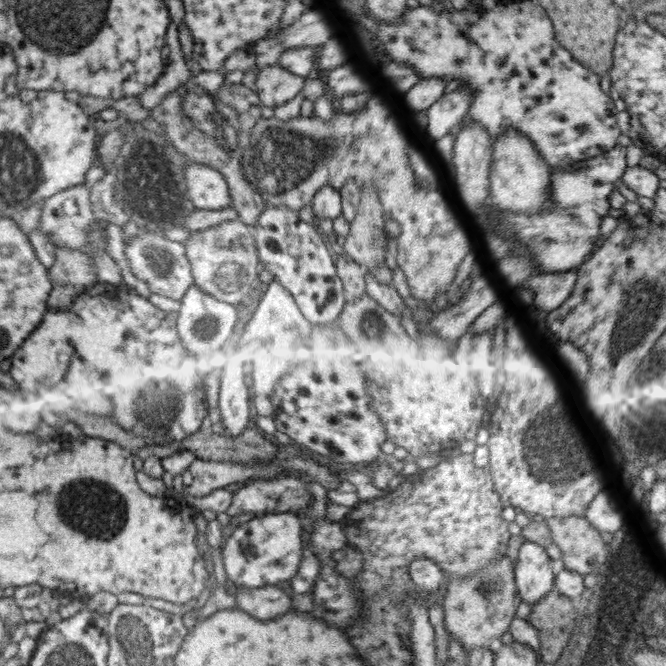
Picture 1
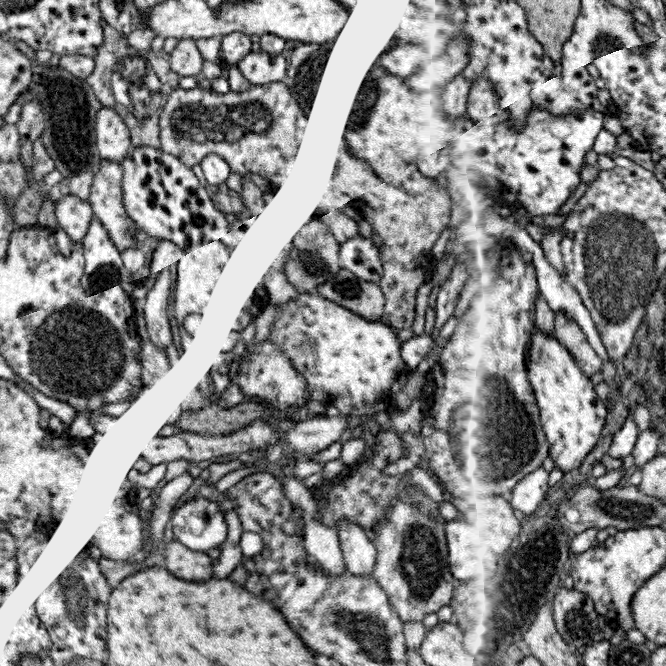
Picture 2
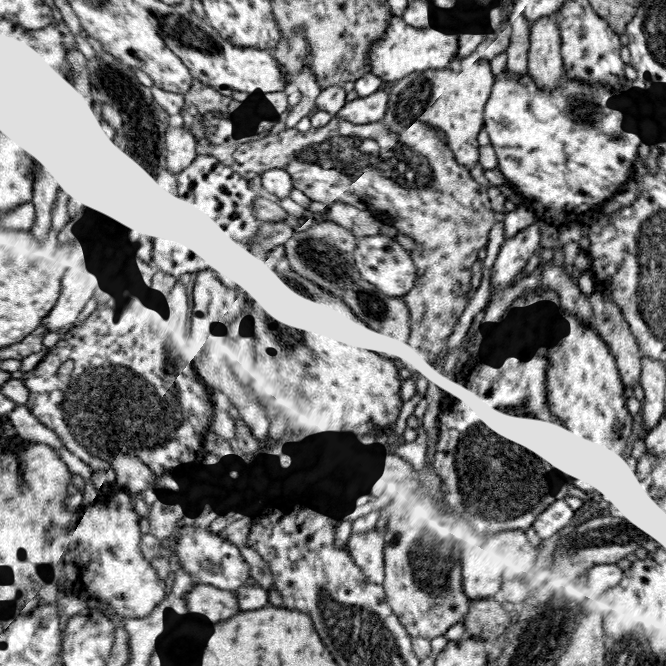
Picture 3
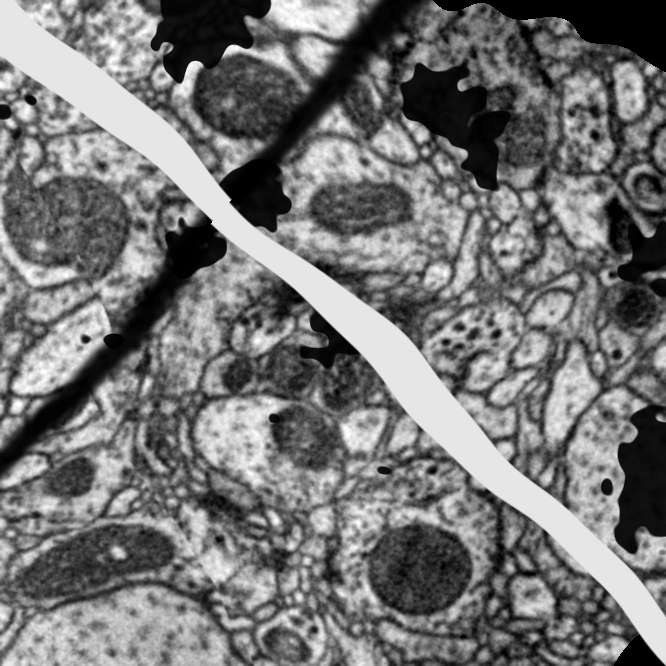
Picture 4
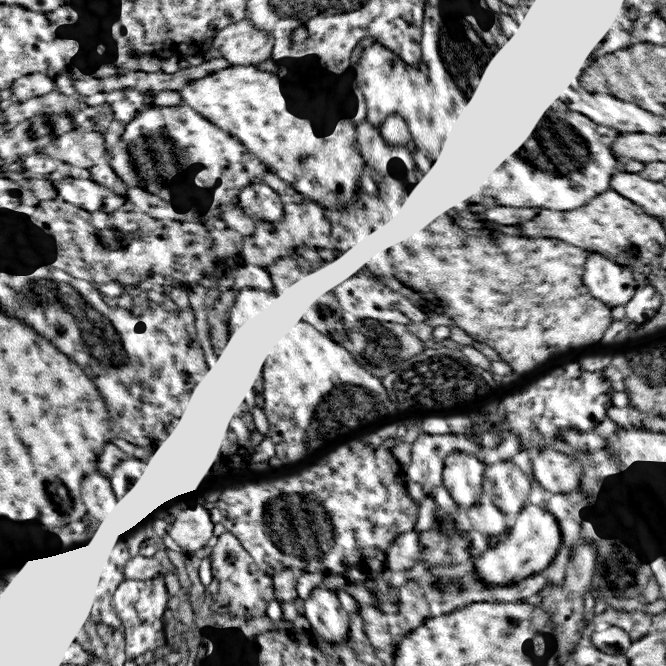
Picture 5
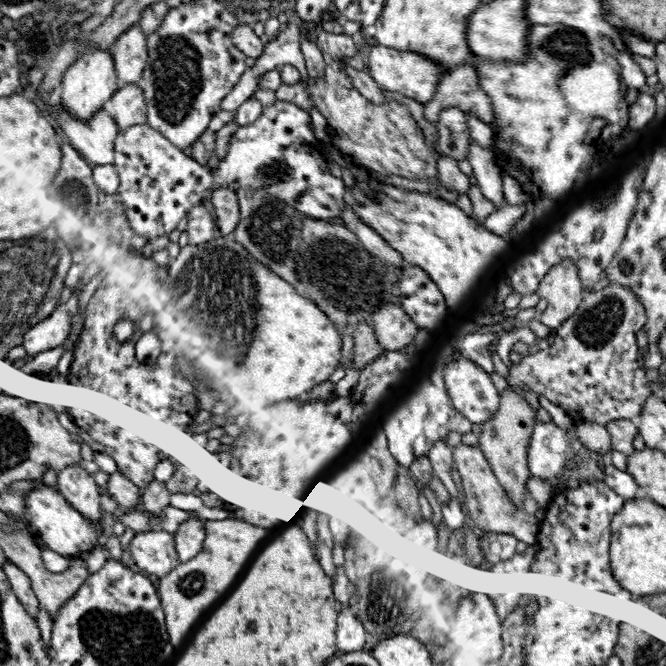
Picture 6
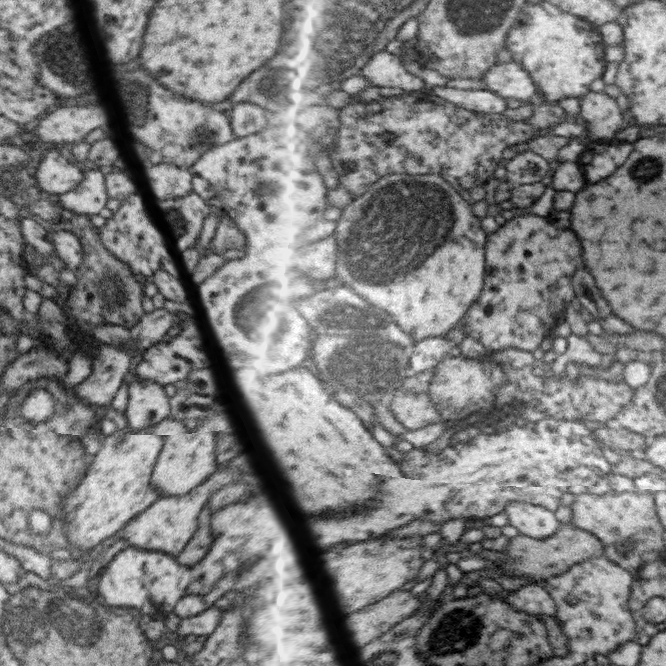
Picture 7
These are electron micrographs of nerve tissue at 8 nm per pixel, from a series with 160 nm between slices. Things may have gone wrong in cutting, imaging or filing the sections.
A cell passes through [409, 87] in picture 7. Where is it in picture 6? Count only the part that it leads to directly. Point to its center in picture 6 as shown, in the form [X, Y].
[49, 334]

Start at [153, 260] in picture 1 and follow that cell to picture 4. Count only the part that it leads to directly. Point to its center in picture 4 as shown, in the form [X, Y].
[504, 423]

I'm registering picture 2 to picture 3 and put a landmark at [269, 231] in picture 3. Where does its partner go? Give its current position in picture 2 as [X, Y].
[210, 224]

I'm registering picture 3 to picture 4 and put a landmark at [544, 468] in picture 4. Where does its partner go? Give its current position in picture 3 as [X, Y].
[68, 316]

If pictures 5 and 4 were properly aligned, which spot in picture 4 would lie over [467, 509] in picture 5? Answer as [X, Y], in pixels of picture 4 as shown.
[519, 384]

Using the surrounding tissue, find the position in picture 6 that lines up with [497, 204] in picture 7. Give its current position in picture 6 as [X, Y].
[218, 430]

